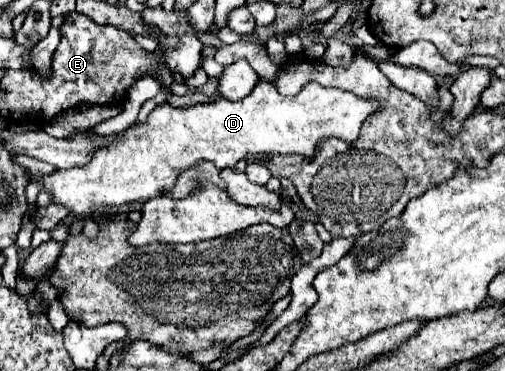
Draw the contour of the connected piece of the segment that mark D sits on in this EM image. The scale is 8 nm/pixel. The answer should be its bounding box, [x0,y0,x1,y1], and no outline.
[26,81,378,217]

